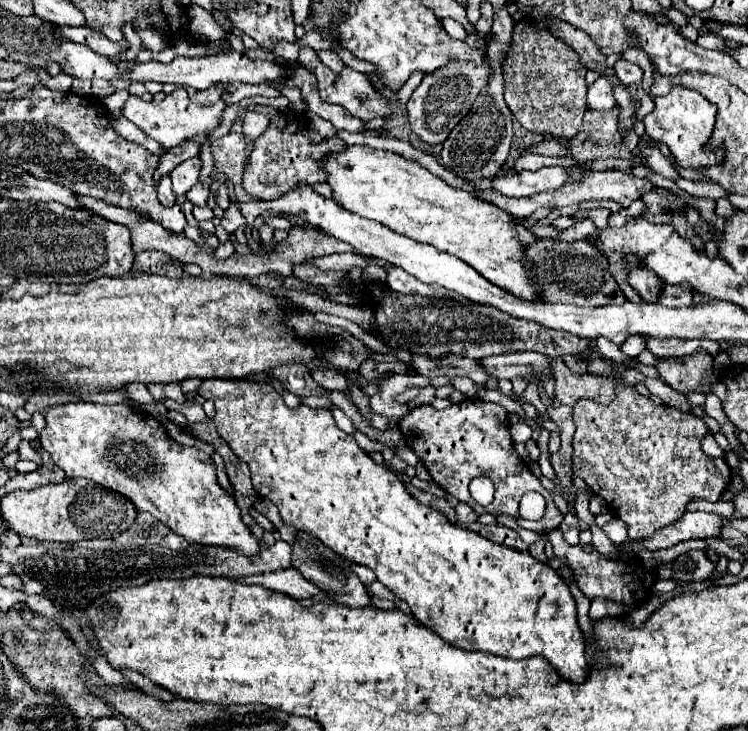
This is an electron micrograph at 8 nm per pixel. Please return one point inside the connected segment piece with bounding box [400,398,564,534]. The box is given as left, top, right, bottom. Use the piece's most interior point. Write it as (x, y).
(472, 438)

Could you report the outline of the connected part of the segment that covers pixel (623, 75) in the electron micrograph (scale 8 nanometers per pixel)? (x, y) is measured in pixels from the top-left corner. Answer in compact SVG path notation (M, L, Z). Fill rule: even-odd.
M620 58L614 64L614 76L620 80L620 84L630 86L630 84L638 84L642 80L642 68L638 64L632 64L624 58Z

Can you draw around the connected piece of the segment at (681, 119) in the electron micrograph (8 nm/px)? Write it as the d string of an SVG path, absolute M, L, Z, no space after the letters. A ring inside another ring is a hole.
M674 86L666 96L654 96L654 110L644 116L646 134L670 148L676 162L684 168L712 166L722 160L722 152L706 152L704 146L710 140L716 122L716 104L706 100L700 92L688 90L686 86Z

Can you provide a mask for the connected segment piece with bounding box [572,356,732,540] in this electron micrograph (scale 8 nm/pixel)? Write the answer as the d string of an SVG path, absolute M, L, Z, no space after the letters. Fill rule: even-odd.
M584 356L586 372L592 376L612 376L616 396L610 404L600 404L594 400L576 400L574 408L574 474L588 482L588 488L604 498L618 516L628 524L628 538L644 540L652 536L656 528L674 524L686 512L686 504L692 498L702 498L716 502L720 494L728 488L732 470L724 458L710 458L702 452L702 438L710 432L708 426L690 412L670 408L664 404L654 404L648 396L638 394L634 386L628 386L612 366L602 356Z

